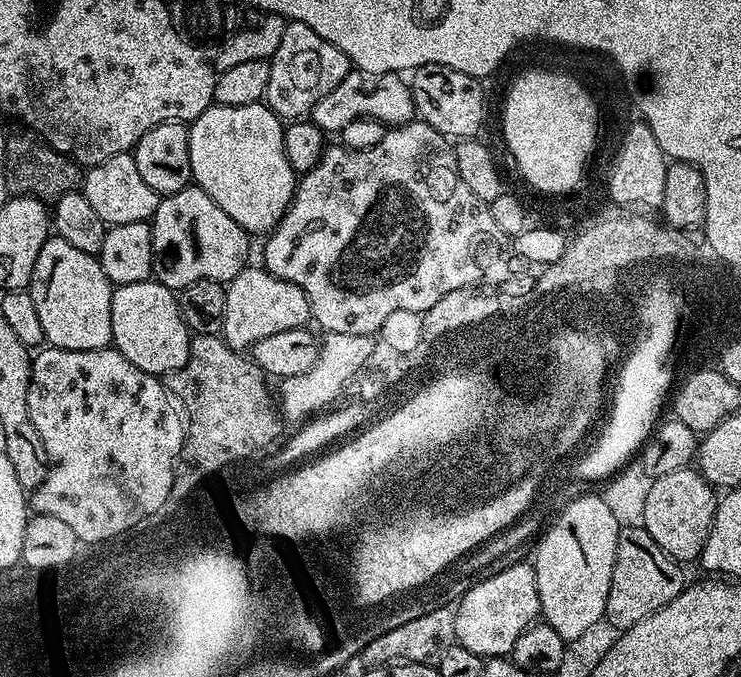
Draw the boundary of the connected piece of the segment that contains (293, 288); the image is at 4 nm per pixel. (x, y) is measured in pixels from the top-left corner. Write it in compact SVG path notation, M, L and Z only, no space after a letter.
M246 266L226 284L226 318L222 335L231 348L251 349L270 334L282 334L282 330L305 327L312 320L312 307L306 294L294 282L283 276L270 274L263 266Z

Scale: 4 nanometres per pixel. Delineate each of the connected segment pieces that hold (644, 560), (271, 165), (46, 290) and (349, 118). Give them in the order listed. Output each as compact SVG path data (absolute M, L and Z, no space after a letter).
M643 526L621 527L604 620L612 623L616 630L623 630L642 622L642 618L659 608L664 608L674 598L678 598L678 594L686 587L684 572L680 568L683 567L664 553L662 546L658 546L658 542L650 538Z
M264 102L246 106L213 103L200 117L191 121L188 129L190 170L195 187L210 194L210 198L214 198L214 202L218 202L218 206L222 206L222 210L226 210L226 214L230 214L230 218L234 218L234 222L238 222L238 226L242 226L249 234L271 232L292 205L298 173L290 166L290 158L286 158L284 129L280 117Z
M53 235L38 253L38 262L34 262L34 274L30 291L34 298L34 307L38 309L38 319L42 322L44 339L53 348L66 350L98 350L112 344L112 289L96 256L70 246L61 236Z
M350 70L322 102L318 102L310 113L312 123L318 125L325 134L338 134L346 122L354 122L366 116L382 122L386 126L406 124L416 116L416 103L412 97L409 81L398 72L362 72Z

